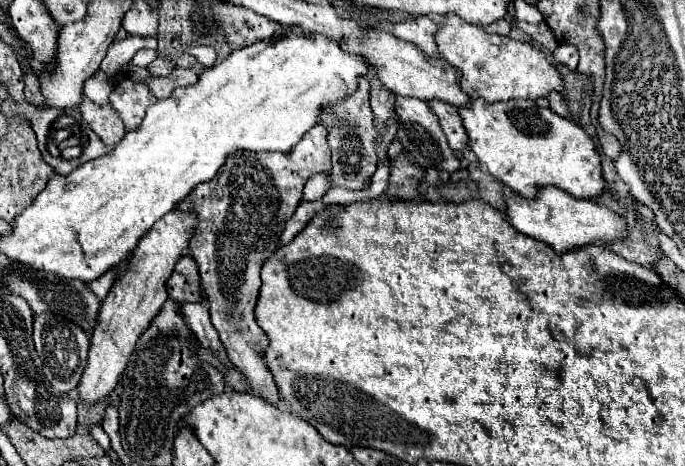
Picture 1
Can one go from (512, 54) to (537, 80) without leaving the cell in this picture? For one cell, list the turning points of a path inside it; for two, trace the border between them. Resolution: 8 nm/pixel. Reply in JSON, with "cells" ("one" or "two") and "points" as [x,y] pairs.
{"cells":"one","points":[[520,71]]}

